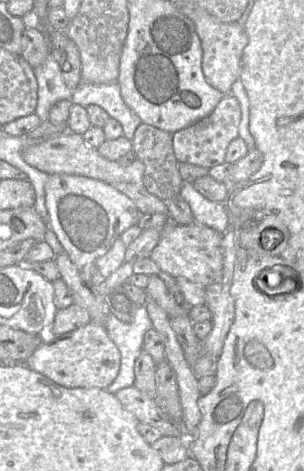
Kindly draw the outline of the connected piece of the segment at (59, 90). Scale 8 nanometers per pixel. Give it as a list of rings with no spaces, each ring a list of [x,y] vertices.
[[[50,54],[33,71],[38,83],[38,102],[34,114],[44,123],[49,120],[53,104],[61,100],[70,100],[74,90],[66,86],[60,65]]]

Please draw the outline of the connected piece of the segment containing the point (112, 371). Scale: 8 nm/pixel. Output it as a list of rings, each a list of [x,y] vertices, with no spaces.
[[[91,320],[75,331],[59,336],[46,336],[25,365],[65,388],[106,389],[119,374],[121,354],[108,336],[104,324]]]

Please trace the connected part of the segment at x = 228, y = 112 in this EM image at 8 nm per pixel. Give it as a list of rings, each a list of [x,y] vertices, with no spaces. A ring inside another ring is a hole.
[[[224,95],[213,112],[192,125],[173,133],[173,150],[178,162],[210,169],[225,162],[227,148],[238,137],[241,109],[232,95]]]

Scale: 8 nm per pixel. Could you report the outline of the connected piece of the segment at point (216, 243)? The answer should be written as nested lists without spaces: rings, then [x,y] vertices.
[[[168,223],[158,244],[152,250],[150,258],[155,261],[161,271],[206,288],[222,278],[223,251],[221,234],[210,227],[197,223],[189,225]]]

